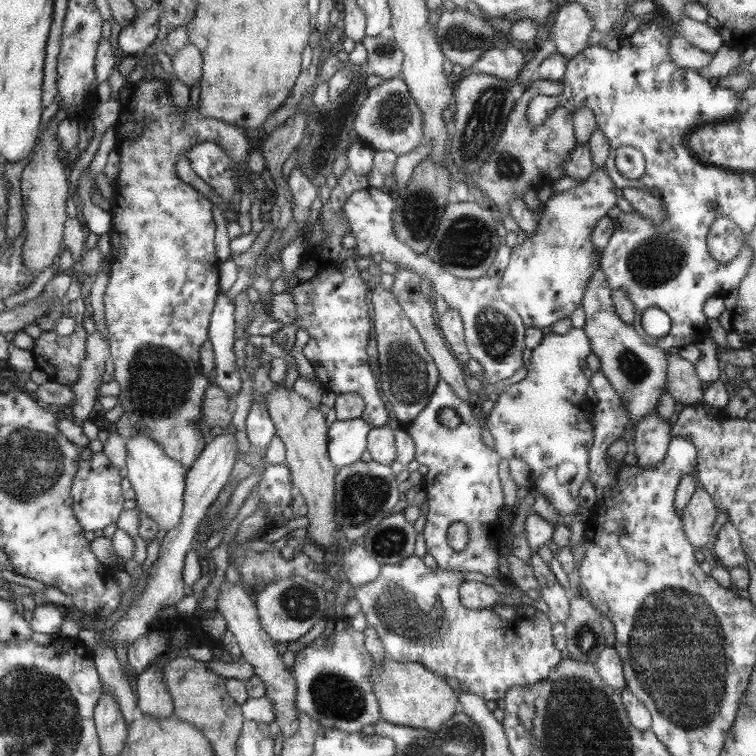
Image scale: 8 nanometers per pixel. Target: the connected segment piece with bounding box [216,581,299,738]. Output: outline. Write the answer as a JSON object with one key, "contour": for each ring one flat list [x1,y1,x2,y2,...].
{"contour":[[224,582,220,586,220,593,216,598,217,612,219,612,227,622,227,631,232,632,236,637,236,642,241,648,242,659,250,662,254,667,254,674,258,675,264,682,265,694,274,703,274,714,276,724,283,733,284,738,291,738,299,730,299,718,296,708,296,693,298,683,291,670,288,670,283,662,283,656,278,654,276,642,263,630,259,622,257,604,254,602,253,594,248,588,240,584,233,586,229,582]]}

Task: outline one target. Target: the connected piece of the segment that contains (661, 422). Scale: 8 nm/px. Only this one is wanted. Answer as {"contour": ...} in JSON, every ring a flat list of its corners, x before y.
{"contour":[[658,412,650,413,638,421,638,429,634,433,632,443,639,468,656,467,664,460,670,440,674,437,670,430,672,420,662,419]]}

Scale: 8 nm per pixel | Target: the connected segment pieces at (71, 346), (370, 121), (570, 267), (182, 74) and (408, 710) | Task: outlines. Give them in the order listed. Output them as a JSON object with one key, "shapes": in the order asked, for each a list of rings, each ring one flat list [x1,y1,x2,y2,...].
{"shapes":[[[81,297,70,301,66,312,76,322,74,332,62,336,57,331,46,331,32,351,38,367,44,368,52,381,71,387,78,378,80,362,86,358,86,330,82,322,86,304]],[[396,76,368,91,353,123,353,130,361,142,375,151,391,151,397,156,403,156,412,152,423,141,423,115,404,80]],[[605,166,595,168,583,184,566,192,554,193,542,204,542,218,538,233,512,248,509,265,500,281,503,298,511,303,528,328,546,328,568,318,581,306,584,292,594,274,594,263,599,258,592,230,616,206,616,186]],[[191,41,176,49,172,66,178,80,188,86,193,86,196,82,201,82,203,73,203,58,200,49]],[[385,656,374,686,376,698,380,698,380,710,383,711,384,721,399,726,438,731,451,721,458,708,458,696,446,684,444,677,430,672,418,662,399,663]]]}

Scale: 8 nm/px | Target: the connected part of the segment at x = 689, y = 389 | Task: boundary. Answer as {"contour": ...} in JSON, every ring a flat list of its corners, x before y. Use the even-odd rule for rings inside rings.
{"contour":[[668,354,667,393,674,397,678,407,702,403,704,393,695,365,680,355]]}

